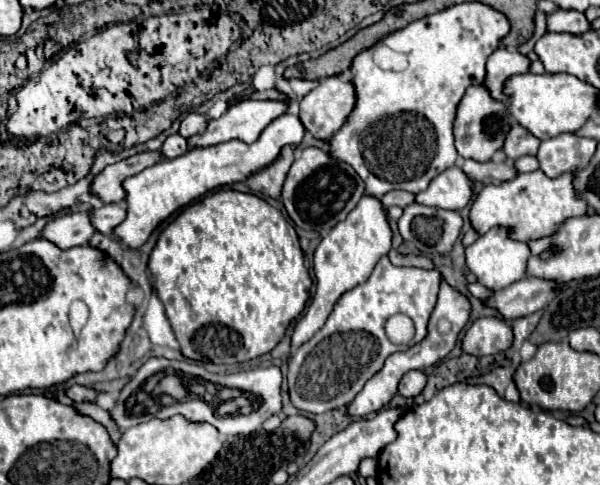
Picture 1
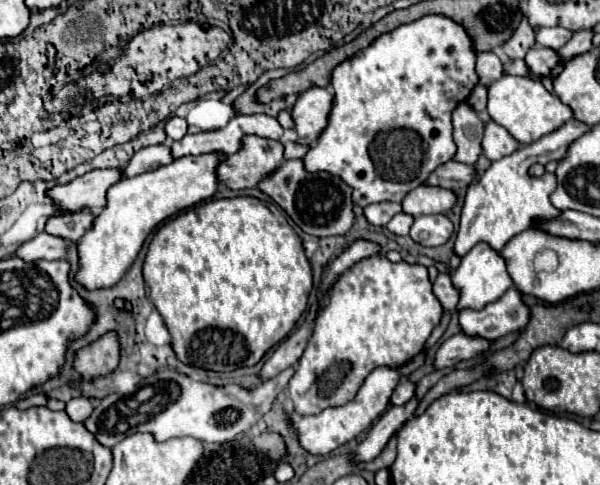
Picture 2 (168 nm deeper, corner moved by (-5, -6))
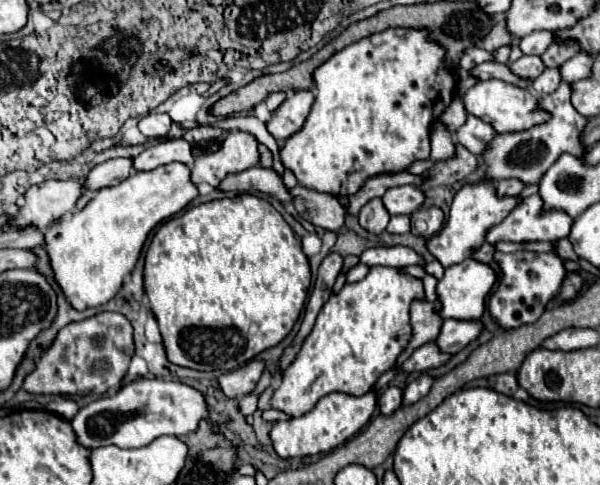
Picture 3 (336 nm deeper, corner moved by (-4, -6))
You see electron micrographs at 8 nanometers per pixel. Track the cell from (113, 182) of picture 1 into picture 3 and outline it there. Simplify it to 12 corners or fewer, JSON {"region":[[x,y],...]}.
{"region":[[44,181],[24,193],[6,227],[46,229],[74,211],[82,181]]}

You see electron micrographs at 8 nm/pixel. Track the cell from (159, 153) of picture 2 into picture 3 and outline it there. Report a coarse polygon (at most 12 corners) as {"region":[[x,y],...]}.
{"region":[[110,159],[90,169],[82,189],[118,185],[132,173],[132,159]]}

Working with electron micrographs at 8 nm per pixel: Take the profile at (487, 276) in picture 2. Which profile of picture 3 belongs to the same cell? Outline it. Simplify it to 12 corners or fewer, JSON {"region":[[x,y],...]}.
{"region":[[474,259],[436,285],[440,317],[478,321],[496,273]]}

